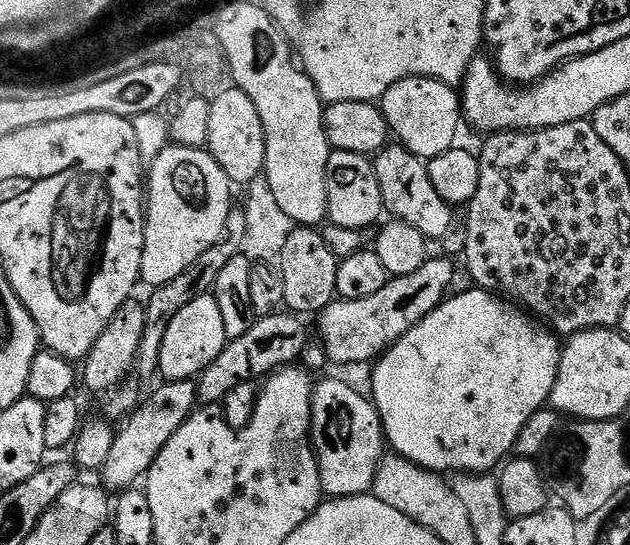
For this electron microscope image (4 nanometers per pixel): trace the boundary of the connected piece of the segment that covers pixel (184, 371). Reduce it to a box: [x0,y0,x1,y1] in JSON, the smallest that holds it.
[159,293,229,381]

